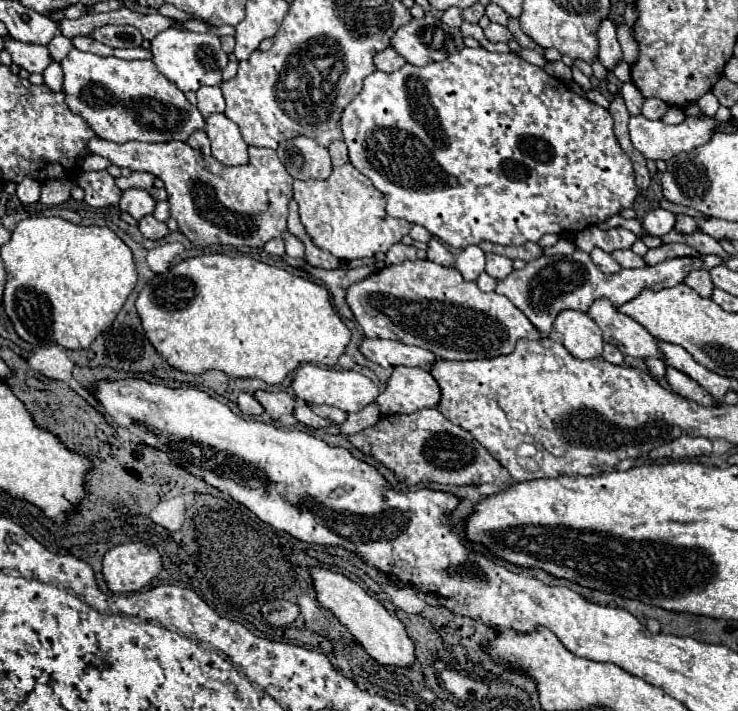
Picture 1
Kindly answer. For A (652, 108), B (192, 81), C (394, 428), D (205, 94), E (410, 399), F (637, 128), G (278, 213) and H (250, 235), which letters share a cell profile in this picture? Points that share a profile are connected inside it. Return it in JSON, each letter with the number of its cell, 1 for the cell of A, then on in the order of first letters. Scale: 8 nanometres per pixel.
{"A":1,"B":2,"C":3,"D":4,"E":5,"F":6,"G":7,"H":7}

